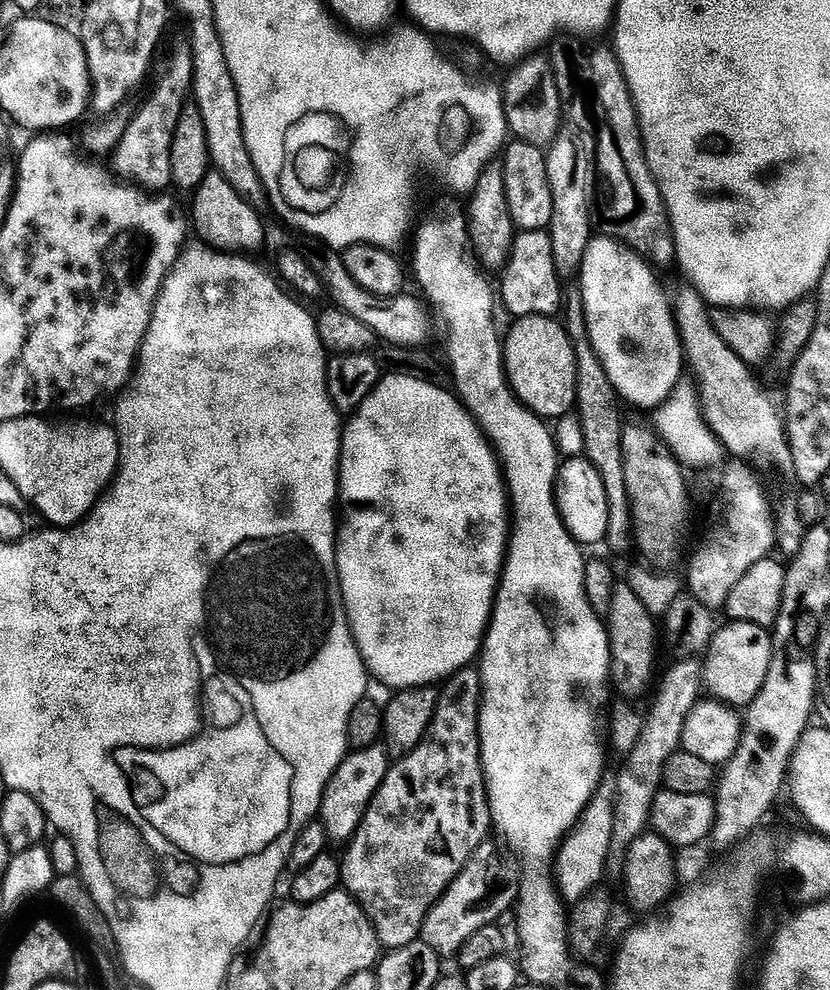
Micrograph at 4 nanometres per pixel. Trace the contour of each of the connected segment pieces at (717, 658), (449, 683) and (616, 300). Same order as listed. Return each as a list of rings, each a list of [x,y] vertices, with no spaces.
[[[728,622],[717,631],[716,637],[708,646],[703,657],[703,687],[721,704],[729,706],[747,706],[762,690],[766,674],[772,661],[773,633],[762,626],[750,622]]]
[[[475,667],[461,668],[452,673],[443,681],[438,698],[438,710],[430,722],[428,732],[422,742],[407,756],[401,756],[389,767],[382,786],[374,794],[370,806],[364,811],[362,822],[358,826],[355,836],[347,845],[348,853],[342,856],[342,884],[349,894],[356,897],[358,903],[364,907],[364,913],[371,918],[376,927],[380,943],[385,949],[401,948],[421,939],[421,932],[428,917],[428,911],[440,901],[445,890],[456,880],[456,875],[468,865],[468,860],[478,850],[478,846],[489,839],[488,828],[493,827],[492,811],[488,809],[488,787],[484,785],[484,767],[480,761],[480,701],[482,689],[480,687],[480,674]]]
[[[607,234],[601,236],[601,240],[599,237],[589,244],[578,271],[588,340],[619,399],[629,400],[636,408],[655,410],[681,383],[680,375],[686,372],[673,305],[668,296],[664,297],[649,261],[627,244]]]

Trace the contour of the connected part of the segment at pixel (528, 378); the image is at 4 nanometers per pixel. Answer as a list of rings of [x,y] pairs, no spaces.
[[[522,316],[503,337],[504,372],[513,392],[529,410],[548,422],[556,422],[577,407],[577,345],[559,319],[551,316]]]

